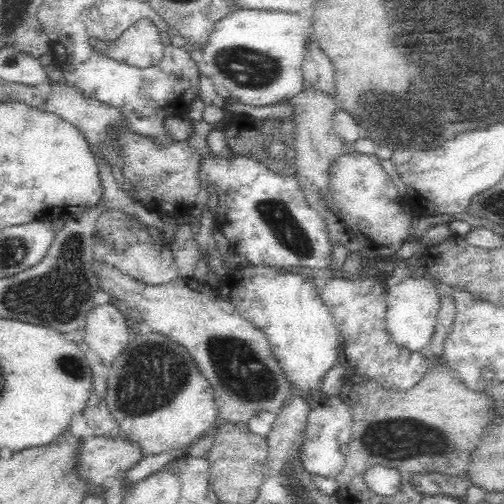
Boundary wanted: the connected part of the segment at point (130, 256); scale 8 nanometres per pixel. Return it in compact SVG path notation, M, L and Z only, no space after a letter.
M154 228L154 237L158 239L158 246L136 244L123 253L110 253L106 246L98 243L93 258L107 260L120 267L122 272L151 285L168 284L182 278L175 256L168 250L169 244L162 242L158 228Z

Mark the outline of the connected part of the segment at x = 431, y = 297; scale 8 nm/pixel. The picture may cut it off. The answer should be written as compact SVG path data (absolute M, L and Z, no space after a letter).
M408 276L402 282L392 285L385 294L385 323L391 341L413 353L425 353L434 336L439 308L434 283L428 277L412 279Z

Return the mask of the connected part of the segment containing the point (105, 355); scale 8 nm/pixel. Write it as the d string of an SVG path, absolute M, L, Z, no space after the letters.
M104 298L102 300L102 304L96 304L87 313L85 328L79 337L87 342L105 364L110 365L126 348L130 340L128 336L132 332L120 308L108 304Z

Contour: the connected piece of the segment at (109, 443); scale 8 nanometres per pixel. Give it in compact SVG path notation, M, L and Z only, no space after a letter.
M92 436L84 441L79 471L90 483L107 484L146 458L141 444L130 437Z

